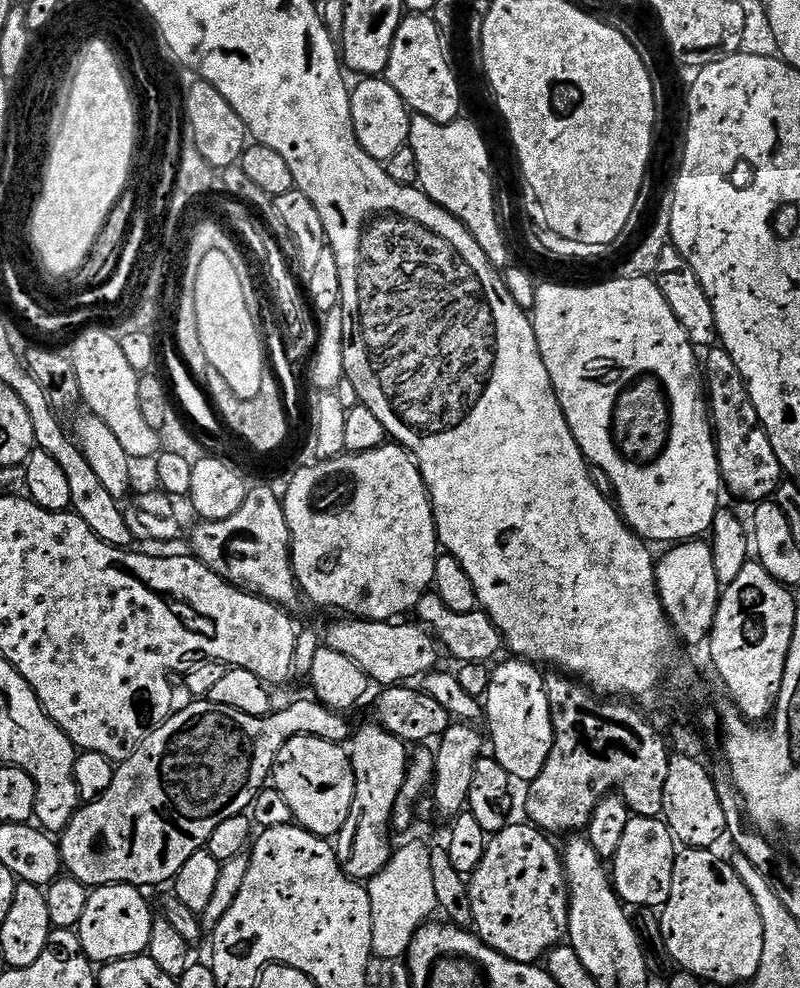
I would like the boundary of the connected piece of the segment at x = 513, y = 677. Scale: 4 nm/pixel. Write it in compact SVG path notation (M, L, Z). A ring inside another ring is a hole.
M525 657L522 658L512 658L502 663L500 666L495 665L493 667L491 684L488 687L486 696L484 697L484 705L486 725L488 724L489 730L492 731L492 740L490 736L490 752L492 748L491 755L502 766L502 770L506 770L509 775L514 775L529 781L533 781L538 778L538 774L542 774L542 766L546 766L546 758L550 758L550 750L552 749L552 743L554 742L554 726L552 725L552 715L550 714L549 695L546 694L545 675L541 674L541 672L533 665L535 663L531 659Z

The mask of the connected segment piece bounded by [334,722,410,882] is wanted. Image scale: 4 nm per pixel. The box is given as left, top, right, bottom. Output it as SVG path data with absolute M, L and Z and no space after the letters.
M371 722L372 724L366 725L362 732L357 733L356 744L356 752L354 748L354 756L352 759L352 769L355 770L355 792L354 792L354 800L351 803L350 814L347 815L347 820L343 824L343 829L336 837L335 849L336 849L336 857L339 859L340 868L343 870L347 876L351 877L353 880L357 882L368 882L373 877L375 877L379 872L384 869L390 860L390 857L393 855L394 846L390 844L390 834L392 835L392 812L394 808L394 802L397 801L397 796L401 792L402 786L405 784L407 780L407 774L410 770L410 756L408 760L408 754L406 750L408 750L405 741L397 739L396 736L390 734L389 732L385 732L377 723Z

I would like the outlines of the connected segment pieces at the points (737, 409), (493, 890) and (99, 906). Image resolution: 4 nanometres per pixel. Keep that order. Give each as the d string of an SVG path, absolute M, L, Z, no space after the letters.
M723 346L707 349L706 356L706 399L716 437L723 491L734 498L736 490L736 495L742 494L742 502L767 501L782 483L782 469L774 446L760 425L758 410L754 410L754 402L734 358L730 358Z
M509 823L489 839L482 862L470 874L470 906L474 931L484 943L516 964L536 964L568 935L568 886L561 853L549 837L531 823Z
M104 884L89 891L86 910L78 925L78 935L82 950L93 965L103 966L109 960L121 960L148 952L154 915L144 896L145 893L133 884Z

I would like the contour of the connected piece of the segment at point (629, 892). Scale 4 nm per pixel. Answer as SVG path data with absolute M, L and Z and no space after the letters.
M633 815L626 830L622 830L622 842L618 842L618 850L610 860L611 881L623 903L636 908L663 909L674 882L677 851L677 841L663 819Z

